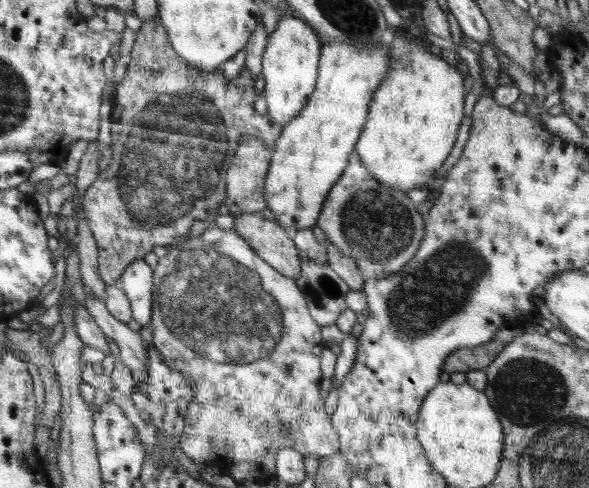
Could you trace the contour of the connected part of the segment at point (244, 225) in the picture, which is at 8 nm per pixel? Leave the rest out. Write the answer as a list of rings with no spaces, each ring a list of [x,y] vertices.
[[[245,213],[234,217],[234,231],[240,233],[277,272],[293,278],[300,275],[299,254],[293,246],[294,240],[285,236],[285,228],[277,226],[273,220],[263,218],[260,213]]]

